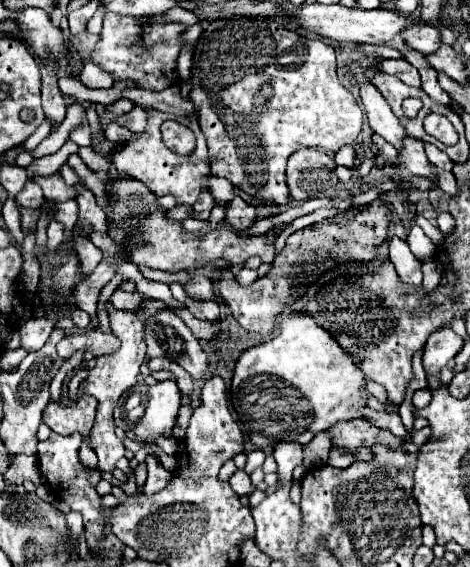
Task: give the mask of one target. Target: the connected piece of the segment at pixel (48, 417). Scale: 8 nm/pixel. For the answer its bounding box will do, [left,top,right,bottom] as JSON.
[42,395,97,437]

